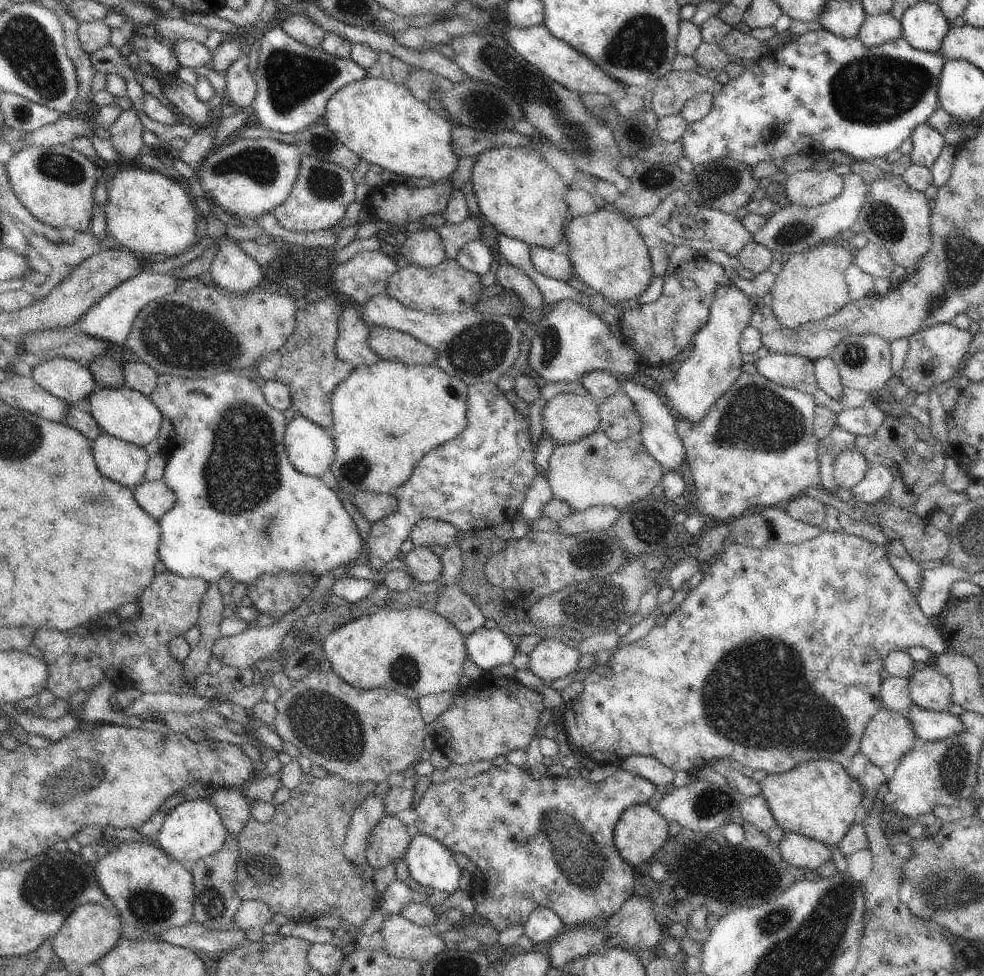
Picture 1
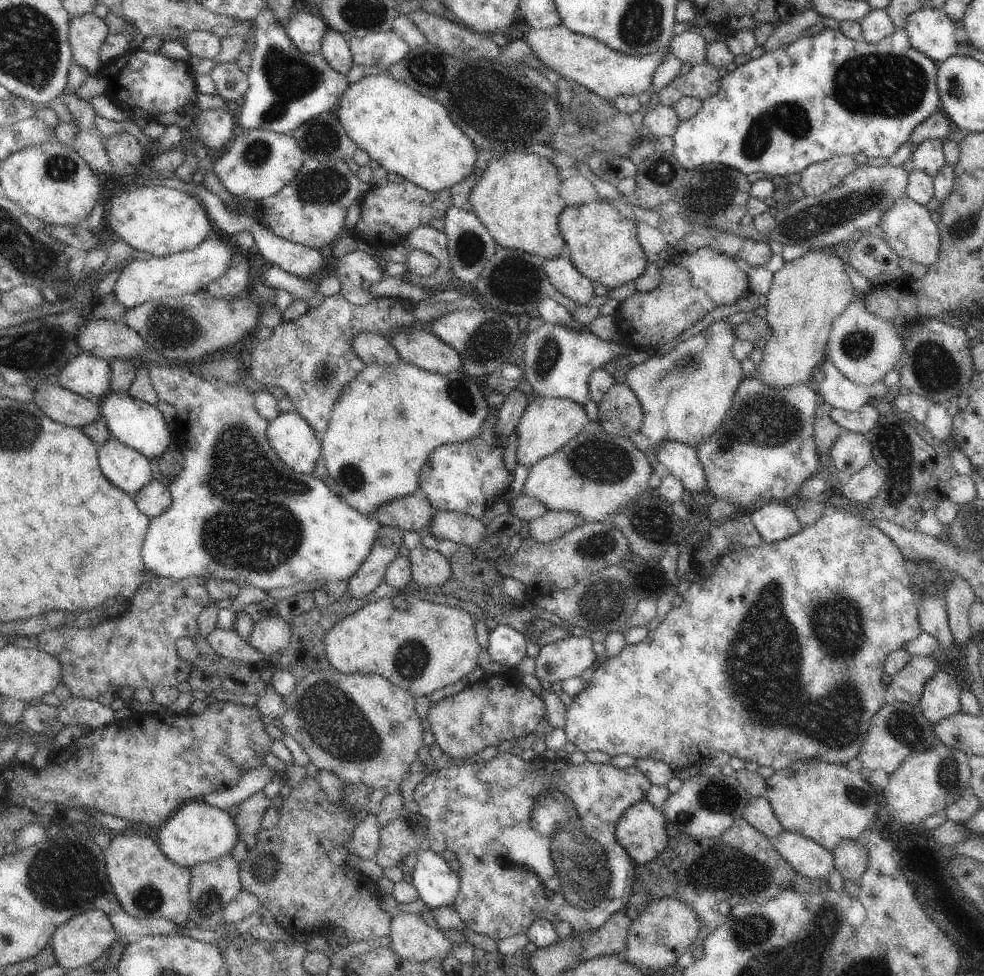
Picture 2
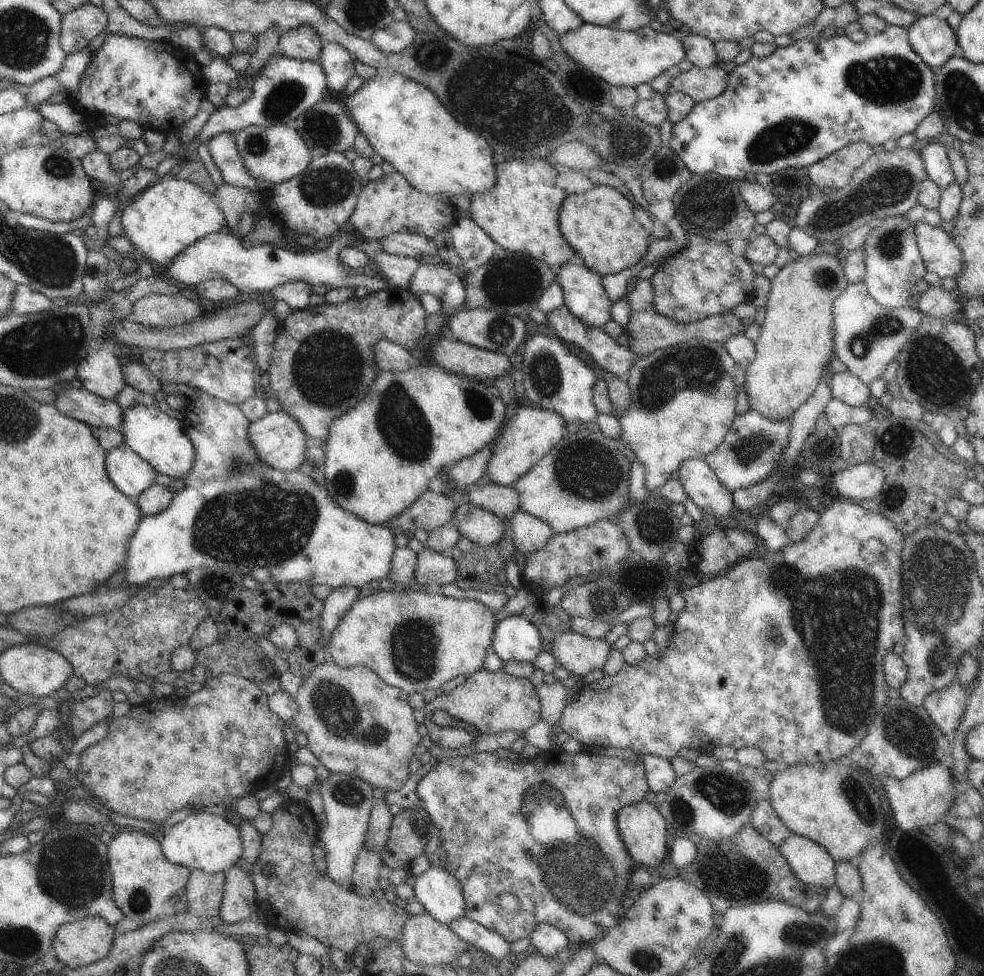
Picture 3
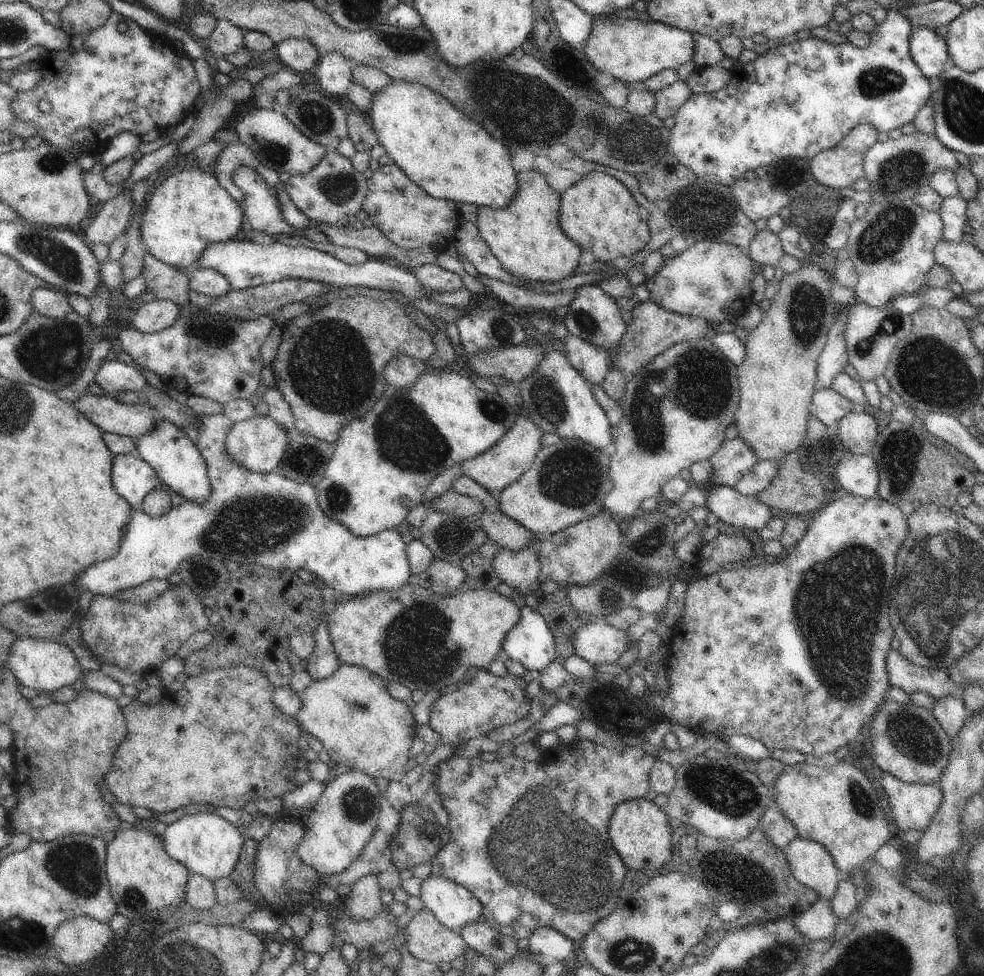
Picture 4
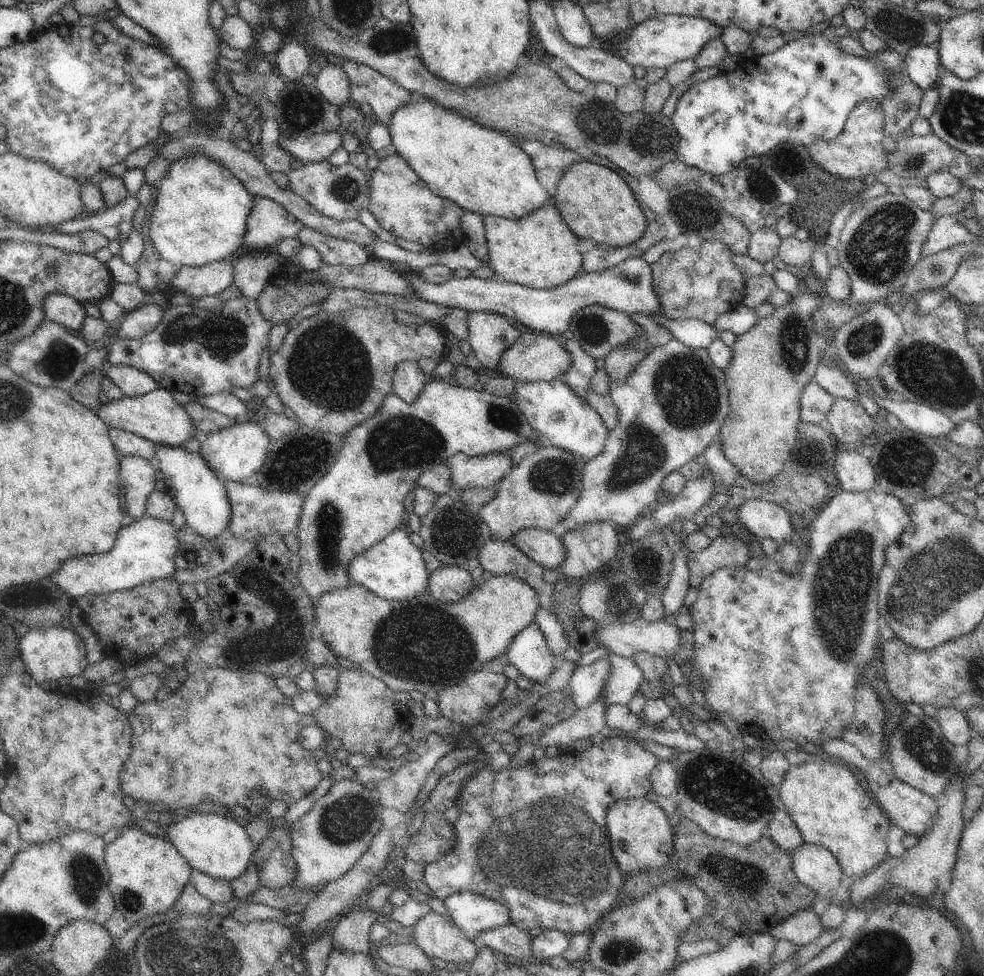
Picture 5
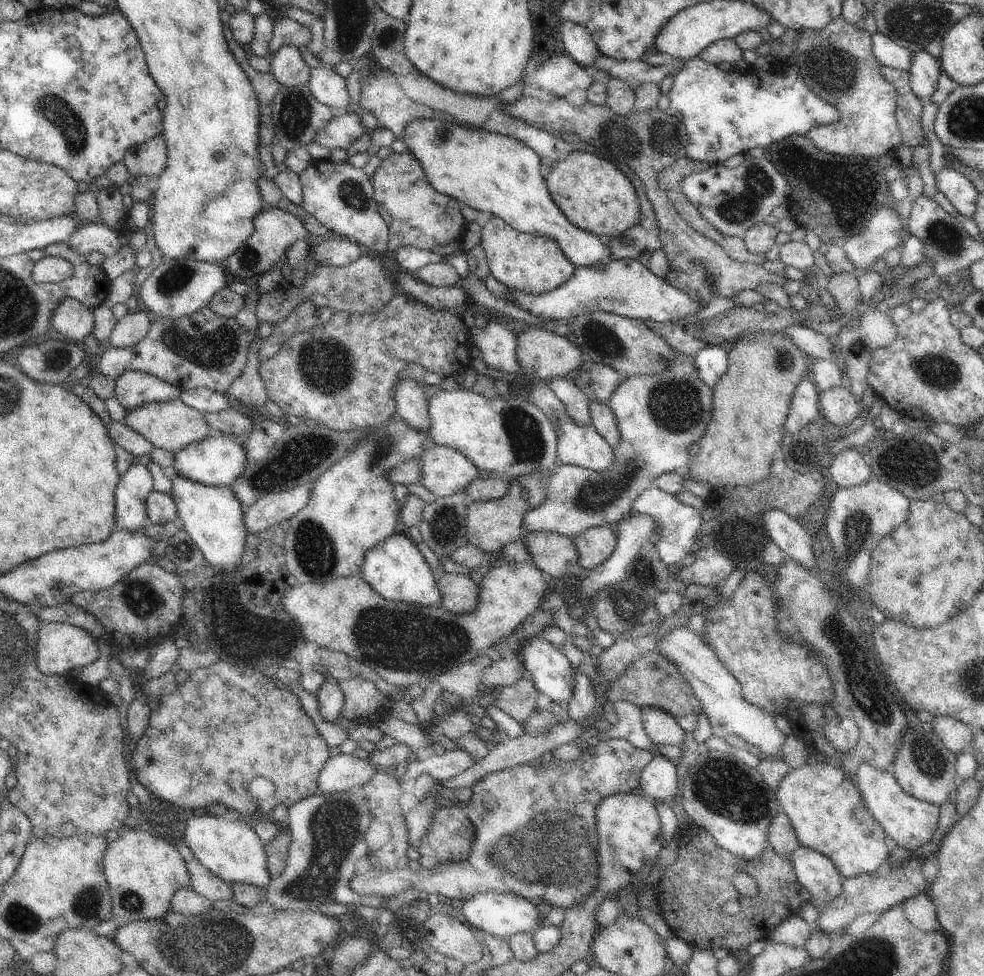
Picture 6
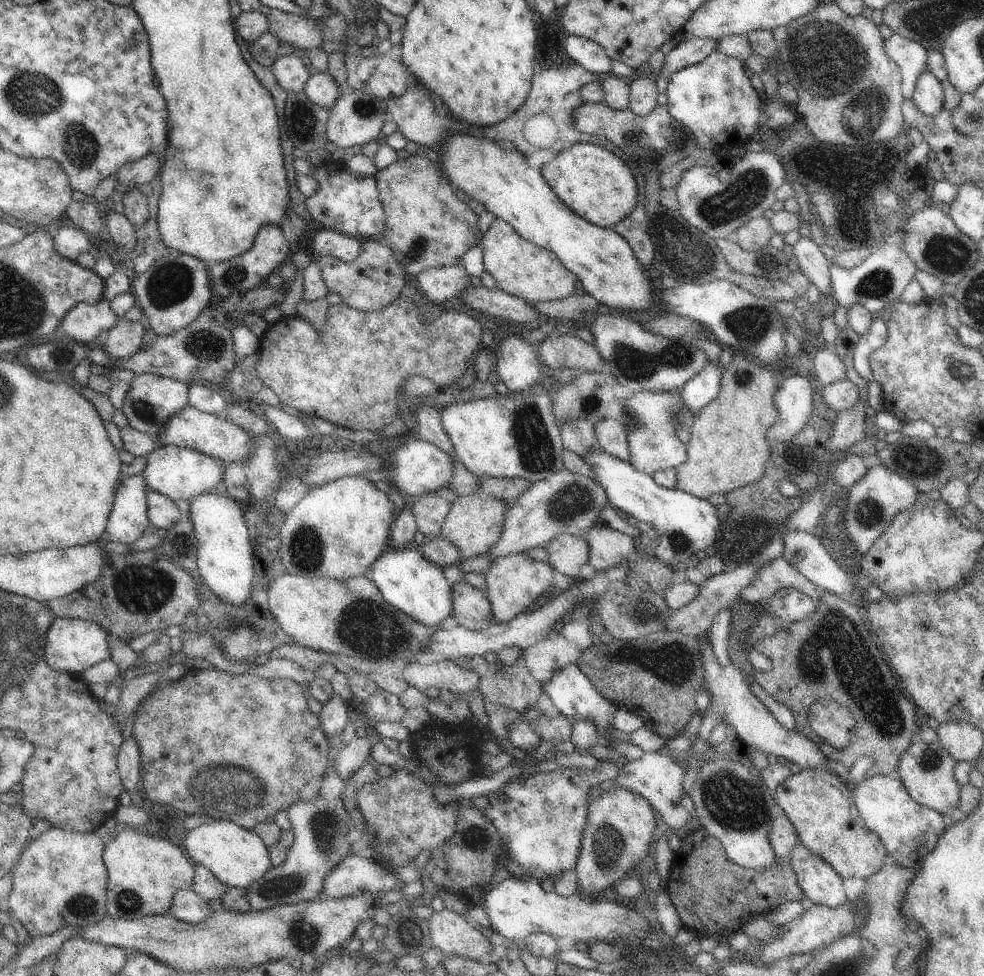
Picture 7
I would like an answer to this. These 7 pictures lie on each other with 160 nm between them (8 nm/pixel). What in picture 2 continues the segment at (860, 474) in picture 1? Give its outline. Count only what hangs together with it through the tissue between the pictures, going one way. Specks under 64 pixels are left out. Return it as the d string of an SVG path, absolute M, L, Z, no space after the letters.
M844 430L833 445L832 464L839 474L850 478L872 462L870 442L860 432Z

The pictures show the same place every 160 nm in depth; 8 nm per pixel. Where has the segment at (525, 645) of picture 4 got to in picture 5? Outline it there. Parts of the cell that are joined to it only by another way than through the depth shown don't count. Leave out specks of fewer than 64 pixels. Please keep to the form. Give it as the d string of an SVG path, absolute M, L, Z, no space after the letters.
M532 621L509 642L506 656L530 684L546 683L557 667L541 626Z

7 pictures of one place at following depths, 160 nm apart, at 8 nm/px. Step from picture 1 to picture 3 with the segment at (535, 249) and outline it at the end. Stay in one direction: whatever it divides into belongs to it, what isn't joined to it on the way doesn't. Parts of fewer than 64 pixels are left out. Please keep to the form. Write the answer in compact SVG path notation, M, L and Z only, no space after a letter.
M575 259L556 268L555 280L562 286L566 308L592 328L602 329L611 320L613 304L604 288L603 277Z

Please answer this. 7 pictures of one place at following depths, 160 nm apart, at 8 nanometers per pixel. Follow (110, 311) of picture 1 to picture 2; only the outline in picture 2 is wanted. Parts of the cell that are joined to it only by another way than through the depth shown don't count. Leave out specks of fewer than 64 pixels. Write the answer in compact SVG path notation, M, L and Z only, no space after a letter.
M209 235L202 244L193 250L175 253L166 257L153 257L150 260L134 260L122 270L114 288L118 302L126 306L126 311L134 306L162 298L173 298L205 290L210 282L224 276L233 265L234 253L228 244Z

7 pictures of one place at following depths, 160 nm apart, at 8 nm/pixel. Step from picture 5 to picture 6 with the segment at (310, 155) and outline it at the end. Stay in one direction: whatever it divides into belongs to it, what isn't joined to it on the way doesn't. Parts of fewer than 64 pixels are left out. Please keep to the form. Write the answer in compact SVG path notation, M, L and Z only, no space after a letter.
M352 112L336 113L321 134L316 135L312 141L326 148L348 148L362 133L368 132L360 123L359 116Z

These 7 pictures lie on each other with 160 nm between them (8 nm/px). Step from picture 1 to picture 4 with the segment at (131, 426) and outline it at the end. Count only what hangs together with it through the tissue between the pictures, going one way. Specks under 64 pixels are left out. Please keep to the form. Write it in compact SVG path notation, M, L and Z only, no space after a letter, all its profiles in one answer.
M160 417L160 421L150 432L135 439L135 450L156 471L159 479L168 486L170 492L176 492L186 500L200 504L209 499L211 484L208 480L206 461L183 428Z

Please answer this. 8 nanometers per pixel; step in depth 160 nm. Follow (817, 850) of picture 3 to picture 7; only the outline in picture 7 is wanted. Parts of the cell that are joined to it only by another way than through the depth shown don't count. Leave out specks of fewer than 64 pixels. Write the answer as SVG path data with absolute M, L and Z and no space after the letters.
M800 842L792 850L790 860L801 889L814 904L834 908L847 901L843 878L827 860L812 854Z

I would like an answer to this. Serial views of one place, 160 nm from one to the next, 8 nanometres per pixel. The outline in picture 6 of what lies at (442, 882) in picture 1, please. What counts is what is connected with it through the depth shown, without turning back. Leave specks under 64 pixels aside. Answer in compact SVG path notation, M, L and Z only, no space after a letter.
M490 891L465 899L460 909L464 918L470 922L472 927L508 940L516 933L527 932L534 934L534 930L538 930L542 925L547 924L546 919L543 921L543 924L540 922L536 908L538 908L538 905L535 905L530 899L526 899L523 896Z

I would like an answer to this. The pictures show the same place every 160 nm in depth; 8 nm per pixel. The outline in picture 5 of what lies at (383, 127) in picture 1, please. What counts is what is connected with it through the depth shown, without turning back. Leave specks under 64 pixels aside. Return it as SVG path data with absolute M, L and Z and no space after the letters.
M432 99L410 101L392 113L389 130L392 143L405 163L428 185L436 196L450 198L465 211L481 215L496 215L519 219L548 203L546 189L538 182L530 157L520 146L514 146L508 136L479 125L475 120L454 113Z

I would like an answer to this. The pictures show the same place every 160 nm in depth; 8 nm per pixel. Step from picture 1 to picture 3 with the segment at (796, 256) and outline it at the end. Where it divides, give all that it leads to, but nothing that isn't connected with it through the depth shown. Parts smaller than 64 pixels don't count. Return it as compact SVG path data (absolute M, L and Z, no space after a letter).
M828 253L810 254L790 259L771 280L772 290L766 305L765 318L755 342L755 357L745 372L750 409L756 409L770 420L787 419L812 396L820 377L826 372L827 362L834 357L832 307L849 285L844 269L841 258Z

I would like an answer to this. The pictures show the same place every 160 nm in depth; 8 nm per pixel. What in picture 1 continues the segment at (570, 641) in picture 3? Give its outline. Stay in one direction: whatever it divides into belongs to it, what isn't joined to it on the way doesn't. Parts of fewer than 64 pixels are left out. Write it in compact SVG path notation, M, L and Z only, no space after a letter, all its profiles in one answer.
M542 638L528 655L530 670L544 681L555 681L576 671L582 655L555 638Z

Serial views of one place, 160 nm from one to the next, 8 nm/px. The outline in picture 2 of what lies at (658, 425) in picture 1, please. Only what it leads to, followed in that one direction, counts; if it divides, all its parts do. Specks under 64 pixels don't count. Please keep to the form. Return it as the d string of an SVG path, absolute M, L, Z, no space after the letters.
M663 440L654 454L658 462L683 483L684 489L692 497L698 494L708 495L708 478L693 447L674 440Z

